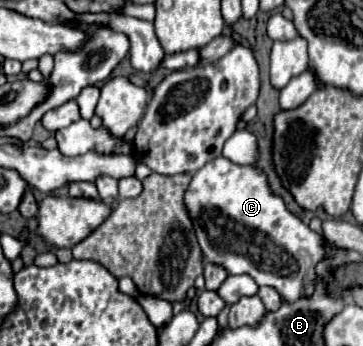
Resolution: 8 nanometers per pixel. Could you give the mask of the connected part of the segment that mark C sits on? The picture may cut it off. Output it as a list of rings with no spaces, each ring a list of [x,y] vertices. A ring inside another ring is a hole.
[[[215,157],[205,167],[201,167],[189,181],[183,203],[187,207],[189,219],[193,223],[203,263],[221,265],[229,275],[249,275],[257,285],[273,287],[283,301],[295,303],[301,297],[310,297],[320,284],[315,275],[319,261],[327,259],[327,249],[339,249],[323,235],[311,231],[299,217],[295,217],[283,203],[281,195],[273,193],[267,175],[257,165],[235,165],[225,157]]]

